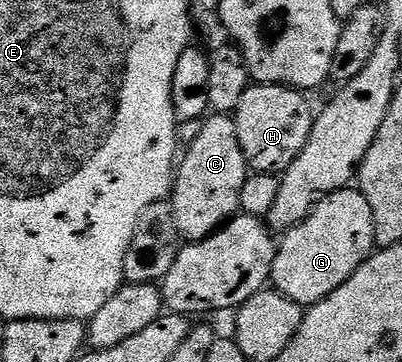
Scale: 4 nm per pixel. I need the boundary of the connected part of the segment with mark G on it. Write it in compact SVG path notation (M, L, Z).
M348 188L321 199L311 215L278 239L270 281L298 306L310 308L325 300L371 257L375 245L373 212L358 189Z

